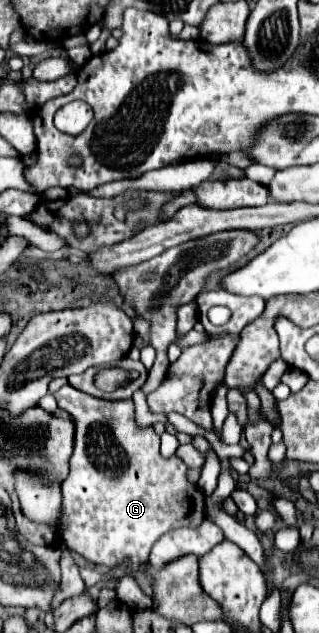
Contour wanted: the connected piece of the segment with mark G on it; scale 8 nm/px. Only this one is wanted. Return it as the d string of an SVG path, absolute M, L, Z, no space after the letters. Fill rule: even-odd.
M63 385L53 393L57 405L75 419L75 451L71 455L71 469L63 481L63 513L65 513L65 543L71 551L83 555L87 561L105 567L117 567L125 557L131 561L133 571L139 571L141 563L147 563L153 543L167 531L183 525L195 527L205 519L205 505L201 491L187 483L187 467L179 457L163 459L159 453L159 435L151 429L139 429L135 425L133 401L105 401L77 391L71 385Z

